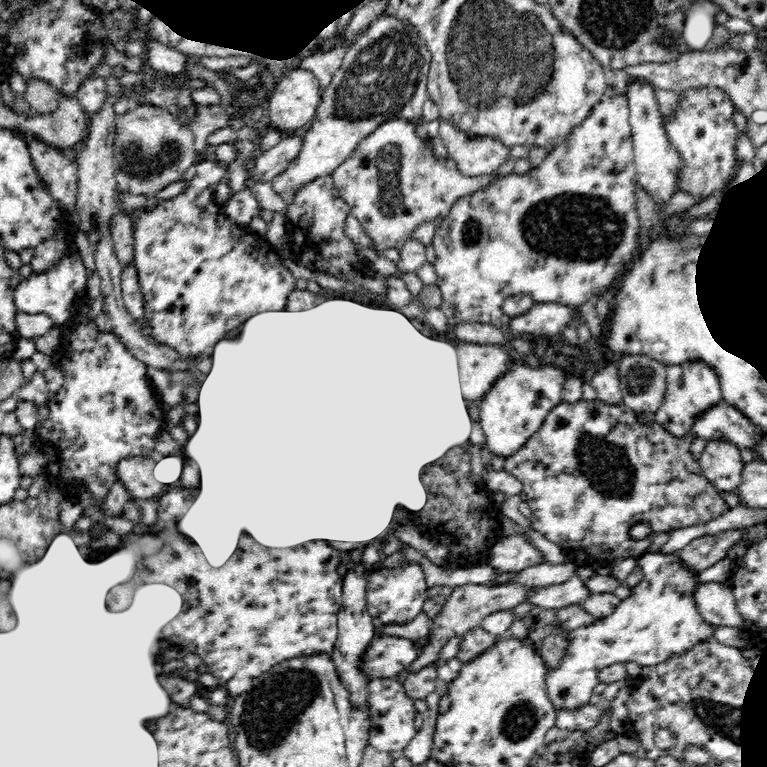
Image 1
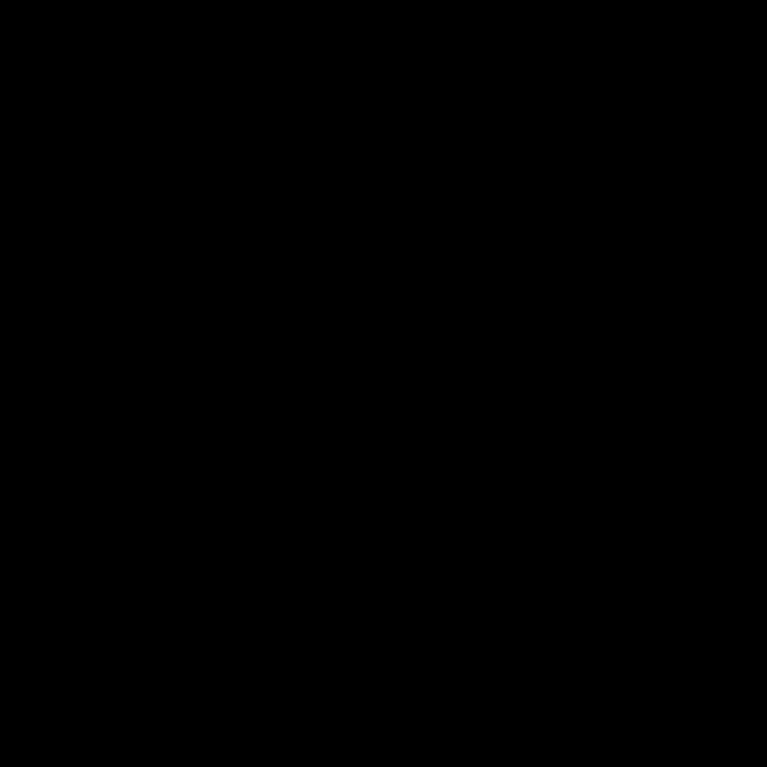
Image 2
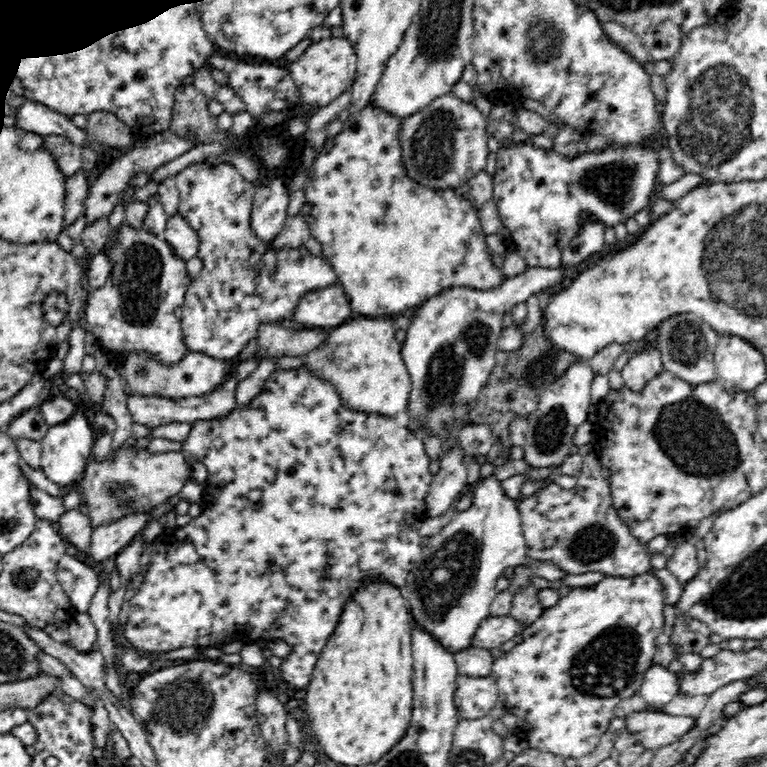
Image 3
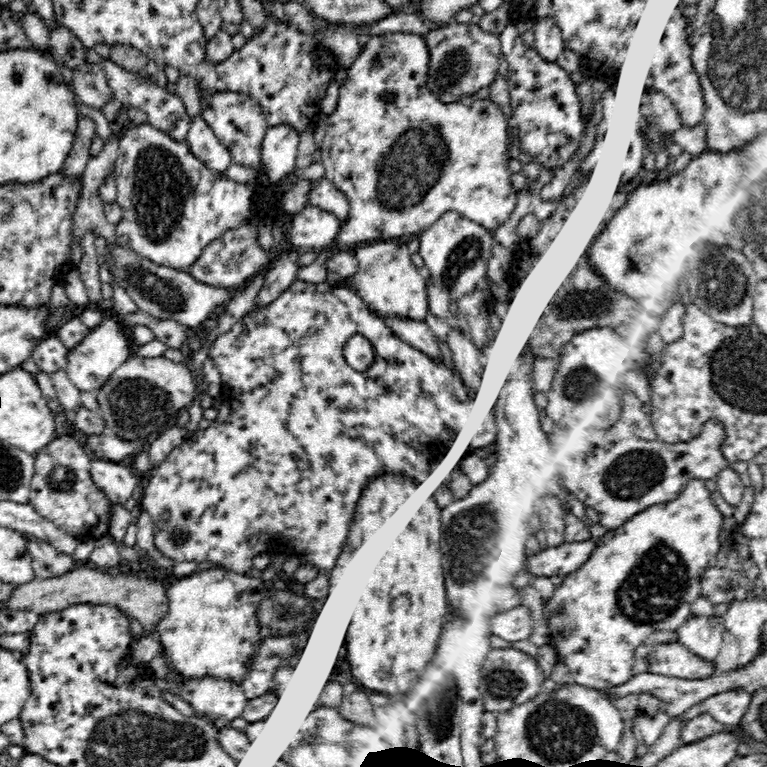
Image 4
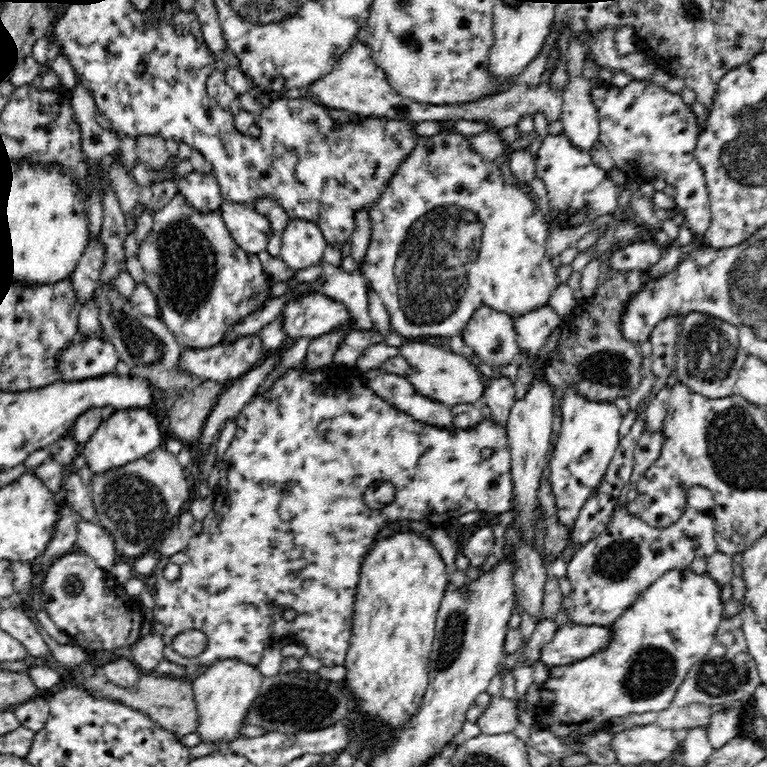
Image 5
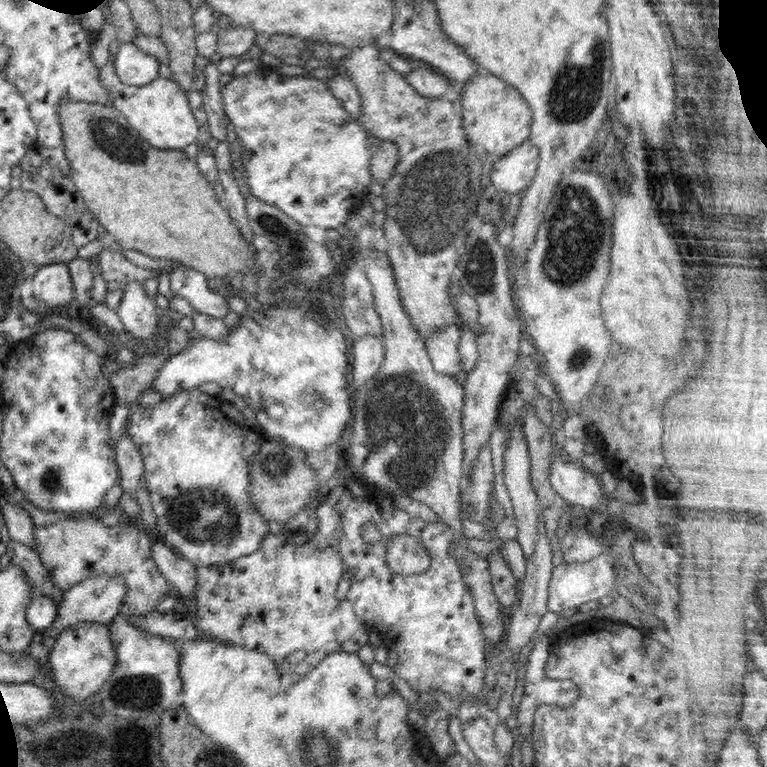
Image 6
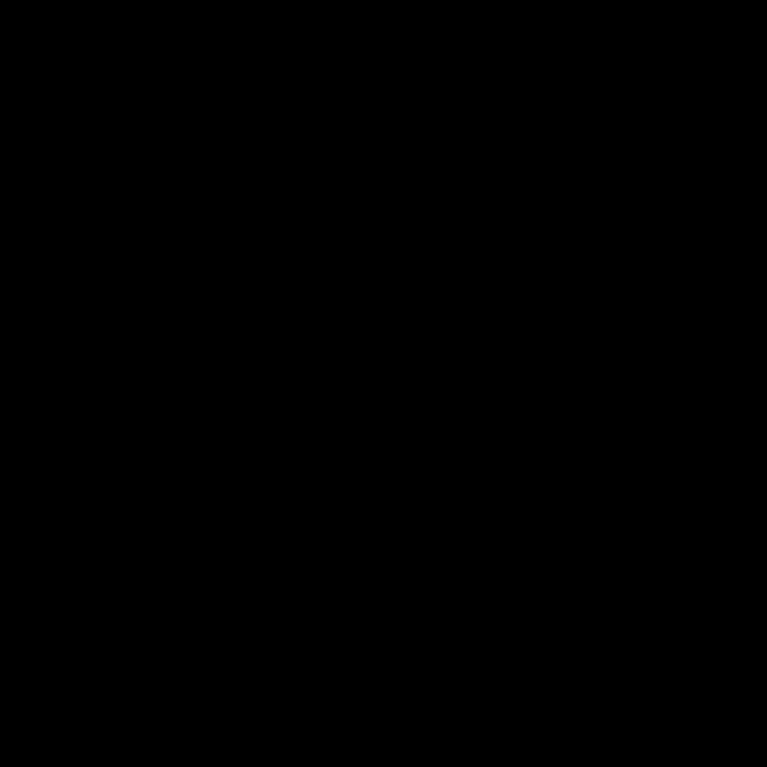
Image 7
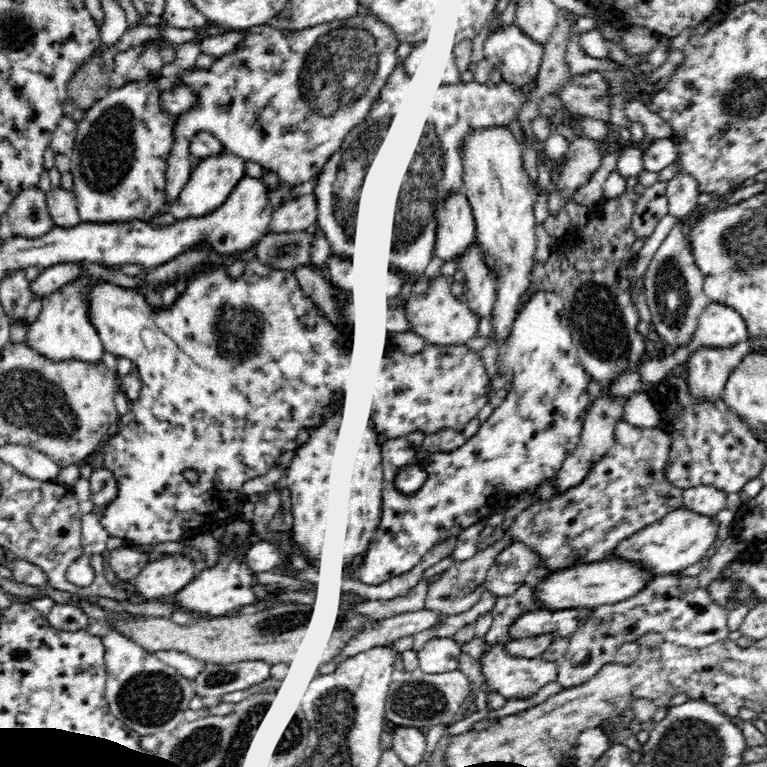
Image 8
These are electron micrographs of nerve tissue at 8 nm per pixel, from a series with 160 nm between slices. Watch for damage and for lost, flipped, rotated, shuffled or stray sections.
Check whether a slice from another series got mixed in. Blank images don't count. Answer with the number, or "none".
6

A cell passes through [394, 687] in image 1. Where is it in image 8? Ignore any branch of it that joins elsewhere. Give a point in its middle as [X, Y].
[438, 656]

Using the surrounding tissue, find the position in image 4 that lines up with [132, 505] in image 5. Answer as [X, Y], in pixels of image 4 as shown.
[124, 402]

